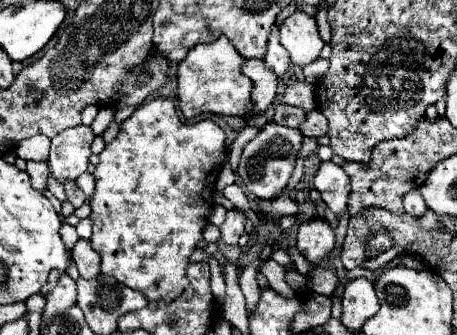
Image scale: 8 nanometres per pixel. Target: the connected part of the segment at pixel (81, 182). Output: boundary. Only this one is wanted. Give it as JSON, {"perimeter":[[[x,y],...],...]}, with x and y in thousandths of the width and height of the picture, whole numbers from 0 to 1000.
{"perimeter":[[[197,513],[175,519],[175,525],[166,531],[166,549],[179,561],[179,573],[184,573],[193,591],[201,585],[201,573],[206,573],[206,531],[201,531],[201,519],[197,519]]]}

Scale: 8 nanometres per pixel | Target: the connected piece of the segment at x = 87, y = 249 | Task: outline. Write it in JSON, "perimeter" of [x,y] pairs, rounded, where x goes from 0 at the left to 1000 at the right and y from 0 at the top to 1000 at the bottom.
{"perimeter":[[[175,710],[162,728],[158,764],[171,788],[171,812],[175,812],[179,830],[210,830],[219,818],[219,770],[214,770],[214,758],[206,752],[206,740],[193,716]]]}

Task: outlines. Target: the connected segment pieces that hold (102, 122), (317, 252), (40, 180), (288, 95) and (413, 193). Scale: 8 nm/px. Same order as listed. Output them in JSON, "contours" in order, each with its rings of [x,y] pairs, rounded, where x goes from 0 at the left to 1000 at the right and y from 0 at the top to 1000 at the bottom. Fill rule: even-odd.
{"contours":[[[[221,319],[214,340],[199,370],[199,382],[210,406],[223,406],[228,391],[239,379],[247,352],[252,331],[239,319]]],[[[674,651],[652,675],[648,734],[678,788],[691,788],[731,740],[731,681],[709,651]]],[[[66,478],[66,484],[57,484],[57,513],[61,513],[66,537],[70,537],[74,567],[96,579],[101,555],[105,555],[105,484]]],[[[643,239],[626,263],[626,275],[617,287],[617,304],[621,310],[635,310],[635,316],[656,316],[670,334],[678,334],[678,328],[691,322],[691,263],[687,263],[687,251]]],[[[906,561],[897,567],[888,585],[884,585],[884,627],[902,645],[923,645],[932,633],[932,609],[928,609],[928,591],[919,585],[919,567]]]]}

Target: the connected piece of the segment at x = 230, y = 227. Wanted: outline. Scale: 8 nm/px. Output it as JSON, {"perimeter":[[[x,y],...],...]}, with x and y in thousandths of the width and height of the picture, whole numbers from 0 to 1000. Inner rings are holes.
{"perimeter":[[[503,627],[481,687],[486,687],[486,722],[521,728],[521,710],[534,693],[534,639],[525,627]]]}

